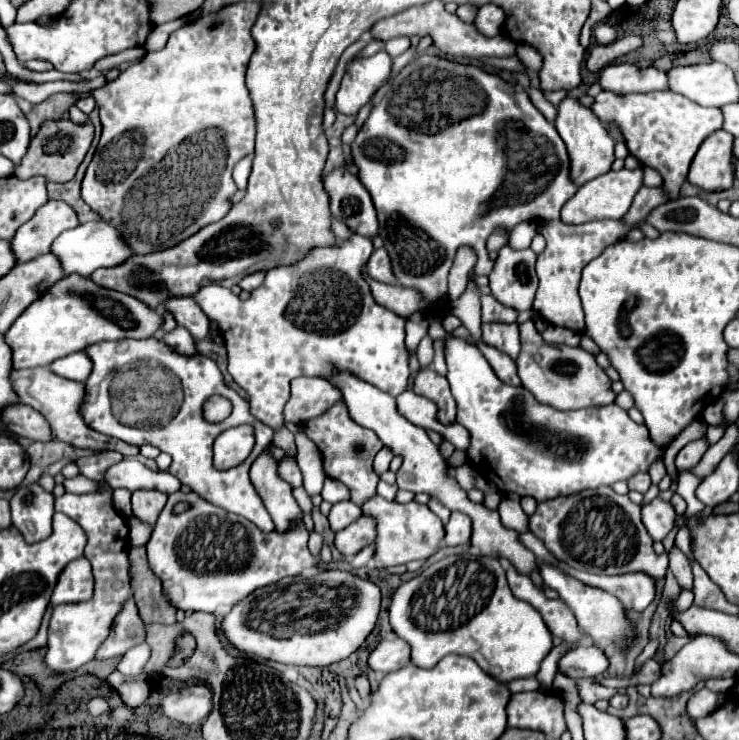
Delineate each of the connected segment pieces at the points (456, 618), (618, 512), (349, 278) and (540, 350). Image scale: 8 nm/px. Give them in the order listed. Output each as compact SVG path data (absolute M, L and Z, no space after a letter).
M493 556L475 558L475 570L463 570L461 574L457 564L453 564L437 574L411 578L395 590L389 618L395 634L409 642L411 662L419 668L433 668L443 656L455 652L477 660L479 666L493 678L501 682L511 682L515 678L535 676L541 668L543 658L553 648L553 636L545 626L541 614L529 602L519 600L511 594L505 580L505 570L501 562Z
M611 486L583 490L581 494L541 502L537 512L529 516L529 530L557 560L569 564L575 570L611 576L645 572L655 582L661 580L667 570L667 556L655 554L653 540L641 522L641 506L633 504L629 496L615 494Z
M353 234L349 240L333 246L333 248L317 248L317 250L311 250L301 262L293 264L293 266L281 266L281 268L273 268L265 274L265 282L251 292L251 296L247 300L239 300L229 288L225 286L219 286L219 284L207 284L203 286L199 292L195 292L193 300L201 306L201 310L207 314L209 320L217 322L219 328L221 328L221 334L223 334L223 342L227 346L227 354L229 354L229 374L233 376L233 380L249 394L249 404L251 404L251 414L267 424L273 432L277 432L279 428L283 428L283 408L289 400L289 382L297 376L329 376L331 370L339 368L339 370L351 370L355 374L359 374L361 380L367 380L369 384L385 390L387 394L391 396L399 396L407 390L407 382L409 382L409 354L407 354L407 348L405 348L405 318L393 314L391 310L385 310L383 306L379 306L373 296L371 296L371 290L369 290L369 284L359 276L359 268L369 260L373 252L373 244L371 244L371 238L365 238L365 236L359 236L359 234Z
M532 320L519 324L521 332L521 352L515 360L517 374L537 402L543 402L557 410L581 410L585 406L605 406L615 400L615 392L611 390L611 380L603 372L603 368L595 362L595 356L583 348L571 346L553 346L543 342L541 334L535 330Z

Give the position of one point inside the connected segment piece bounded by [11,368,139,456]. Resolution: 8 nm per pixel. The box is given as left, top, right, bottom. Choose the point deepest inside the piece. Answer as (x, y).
(58, 400)

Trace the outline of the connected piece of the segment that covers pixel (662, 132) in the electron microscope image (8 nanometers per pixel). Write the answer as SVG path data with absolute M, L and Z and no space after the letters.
M603 90L591 110L601 118L603 124L617 122L623 130L627 148L643 166L655 168L663 176L663 188L669 190L671 200L679 196L679 188L687 178L691 160L699 150L701 142L723 128L721 108L705 108L697 102L675 94L671 90L645 92L645 94L615 94Z

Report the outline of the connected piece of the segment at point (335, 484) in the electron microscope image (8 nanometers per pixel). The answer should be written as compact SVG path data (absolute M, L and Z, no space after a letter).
M327 477L324 481L321 496L324 501L333 505L337 502L348 500L350 493L349 489L343 483Z

